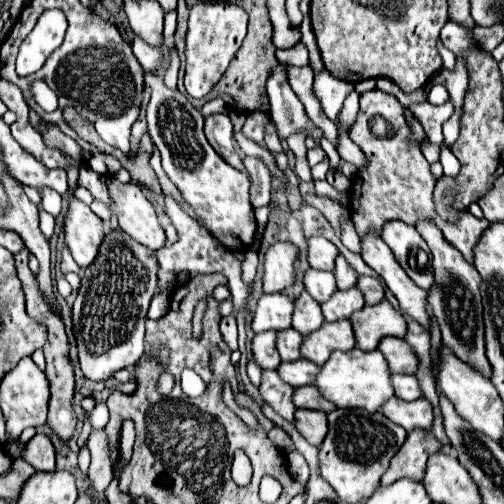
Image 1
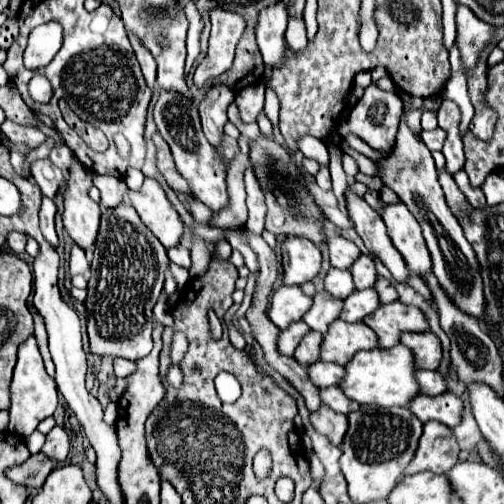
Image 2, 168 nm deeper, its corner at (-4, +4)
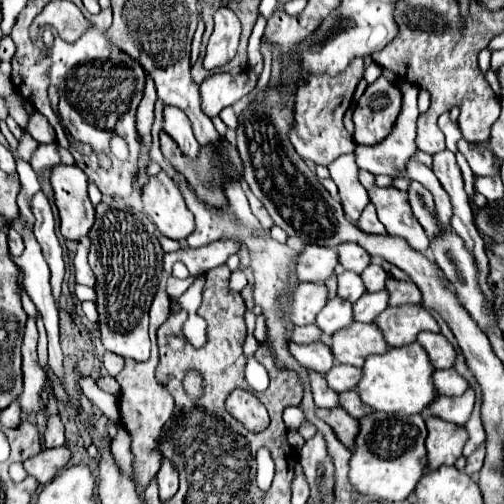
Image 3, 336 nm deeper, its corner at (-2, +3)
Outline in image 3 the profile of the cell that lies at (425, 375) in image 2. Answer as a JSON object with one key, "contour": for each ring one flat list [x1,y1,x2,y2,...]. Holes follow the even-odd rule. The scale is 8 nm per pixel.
{"contour":[[443,369,443,371,435,371,433,373,433,385,437,395,461,395,467,389,467,381,457,375,455,369]]}

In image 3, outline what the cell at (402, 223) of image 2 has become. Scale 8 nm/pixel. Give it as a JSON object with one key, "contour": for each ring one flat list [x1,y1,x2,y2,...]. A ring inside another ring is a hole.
{"contour":[[359,169,359,181,369,191,369,199,377,207,379,221,385,225,387,233,391,237,405,239,415,251,425,253,425,249,429,247,429,239,411,213,407,193,395,187,375,187,373,175,365,169]]}

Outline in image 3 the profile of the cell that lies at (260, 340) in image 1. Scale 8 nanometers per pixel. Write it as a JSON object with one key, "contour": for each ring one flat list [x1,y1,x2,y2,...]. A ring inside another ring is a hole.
{"contour":[[305,325,305,327,295,327,291,331,291,341,293,343,311,343,321,339,321,329,317,325]]}

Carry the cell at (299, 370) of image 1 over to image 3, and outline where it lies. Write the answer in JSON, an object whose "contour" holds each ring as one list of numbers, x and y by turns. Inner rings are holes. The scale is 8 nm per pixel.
{"contour":[[333,365,331,371,325,373,327,385,337,393,355,389,355,385,359,383,359,377,361,377,361,369,351,365]]}

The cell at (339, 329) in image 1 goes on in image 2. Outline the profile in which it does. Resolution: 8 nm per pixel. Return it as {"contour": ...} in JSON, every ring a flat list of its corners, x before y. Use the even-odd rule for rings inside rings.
{"contour":[[335,320,321,346,321,360,345,366,359,350,377,348,377,334,365,322,349,324,345,320]]}

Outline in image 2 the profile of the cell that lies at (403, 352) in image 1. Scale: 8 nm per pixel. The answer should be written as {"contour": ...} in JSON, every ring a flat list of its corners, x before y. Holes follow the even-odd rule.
{"contour":[[405,332,401,336,401,342,413,350,417,368,427,368,427,370,439,368,443,348,433,332]]}

